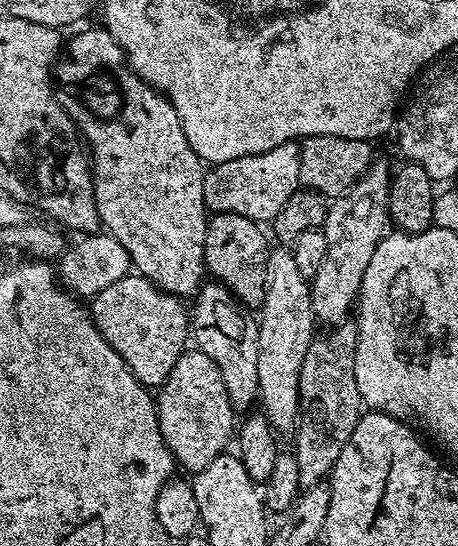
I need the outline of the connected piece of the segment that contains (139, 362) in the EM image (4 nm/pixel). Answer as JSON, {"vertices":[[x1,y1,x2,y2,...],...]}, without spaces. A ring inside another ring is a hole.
{"vertices":[[139,275,122,277,91,298,90,316,106,343,110,343,114,351,118,351,129,371,149,387,164,384,170,371,174,369,174,363,186,352,190,341,190,313,185,302,179,297,173,297,171,293,160,292,153,281]]}

